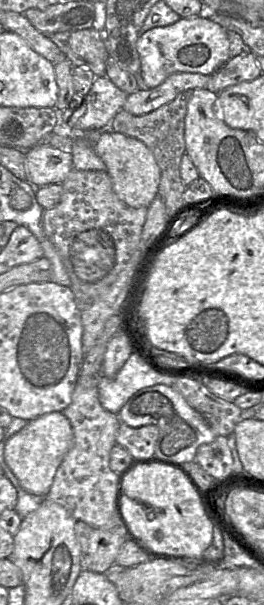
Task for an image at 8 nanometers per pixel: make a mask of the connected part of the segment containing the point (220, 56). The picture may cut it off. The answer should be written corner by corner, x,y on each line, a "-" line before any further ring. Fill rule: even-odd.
207,16
180,18
168,26
149,29
140,34
136,47
147,88
157,87
176,72
212,75
230,59
227,30

